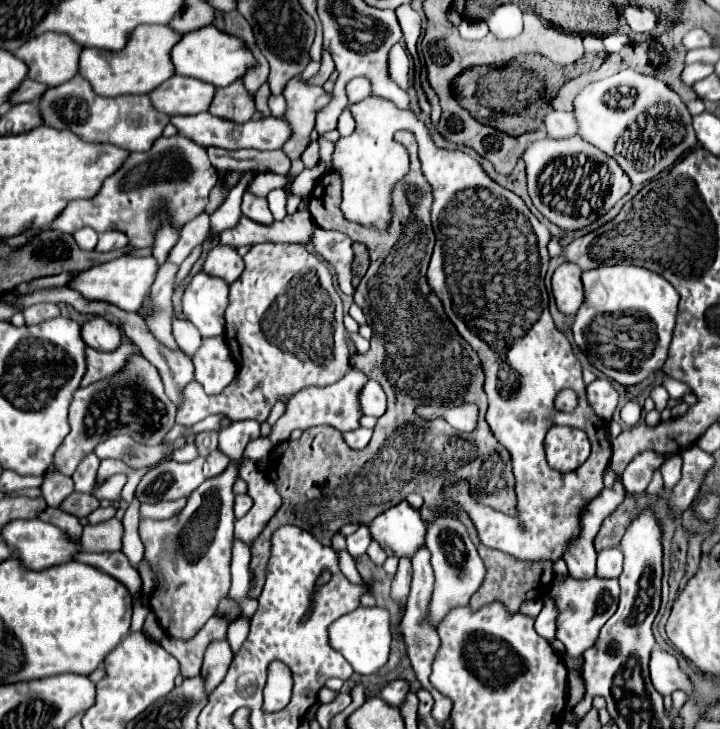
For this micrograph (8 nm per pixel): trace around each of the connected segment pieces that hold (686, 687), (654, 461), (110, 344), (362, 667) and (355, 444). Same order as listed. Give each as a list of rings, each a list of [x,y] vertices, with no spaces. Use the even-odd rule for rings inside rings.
[[[654,648],[650,656],[650,678],[658,692],[672,694],[674,690],[684,690],[688,696],[692,694],[692,684],[688,676],[680,670],[678,660],[662,648]]]
[[[644,452],[638,458],[634,458],[622,474],[622,484],[624,484],[626,492],[644,494],[654,472],[662,466],[662,462],[664,462],[664,458],[658,454],[652,454],[652,452]]]
[[[96,316],[96,318],[88,320],[82,326],[82,338],[94,350],[112,352],[112,350],[116,350],[120,346],[122,334],[120,334],[120,328],[118,326],[114,326],[108,320]]]
[[[360,606],[354,612],[346,614],[344,618],[338,618],[328,632],[330,632],[330,646],[338,650],[352,664],[356,674],[370,676],[386,666],[390,656],[390,642],[392,642],[390,614],[386,608]]]
[[[360,428],[356,432],[348,432],[348,434],[342,434],[346,444],[354,450],[362,450],[364,446],[368,446],[370,438],[372,438],[372,430],[370,428]]]

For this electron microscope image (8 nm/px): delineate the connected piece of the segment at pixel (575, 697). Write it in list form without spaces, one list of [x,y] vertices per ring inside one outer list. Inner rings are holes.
[[[570,670],[570,674],[568,674],[566,709],[571,709],[575,707],[578,702],[582,702],[584,694],[586,694],[586,686],[584,686],[584,678],[582,678],[580,670]]]

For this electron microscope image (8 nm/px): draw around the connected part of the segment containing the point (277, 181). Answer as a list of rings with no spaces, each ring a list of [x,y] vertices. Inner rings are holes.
[[[266,172],[266,174],[256,174],[254,180],[250,180],[248,190],[254,192],[254,194],[258,194],[258,196],[266,196],[270,190],[286,188],[286,184],[288,184],[286,176]]]

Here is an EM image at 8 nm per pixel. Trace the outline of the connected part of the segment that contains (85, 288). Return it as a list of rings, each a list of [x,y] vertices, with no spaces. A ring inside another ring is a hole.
[[[122,256],[122,258],[116,258],[112,262],[98,264],[90,270],[80,272],[68,286],[78,290],[88,300],[104,300],[104,302],[110,302],[122,310],[138,312],[140,306],[144,304],[146,294],[150,292],[150,286],[156,280],[156,272],[158,272],[158,262],[152,256],[144,256],[144,258]]]

